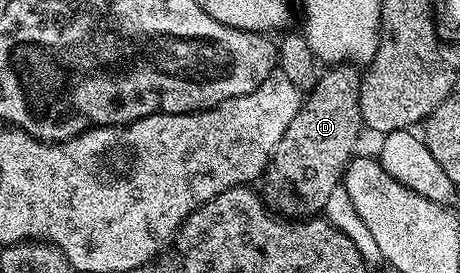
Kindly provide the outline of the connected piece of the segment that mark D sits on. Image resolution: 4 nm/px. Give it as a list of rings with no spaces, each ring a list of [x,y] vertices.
[[[336,64],[325,70],[328,71],[325,74],[323,71],[317,77],[315,88],[307,91],[306,97],[301,101],[298,116],[290,120],[290,128],[286,128],[286,136],[278,140],[278,148],[274,148],[274,156],[262,175],[262,183],[264,182],[262,197],[268,209],[293,220],[323,215],[330,194],[341,189],[344,172],[354,157],[352,149],[360,138],[360,132],[362,133],[359,112],[361,71],[352,64]]]

